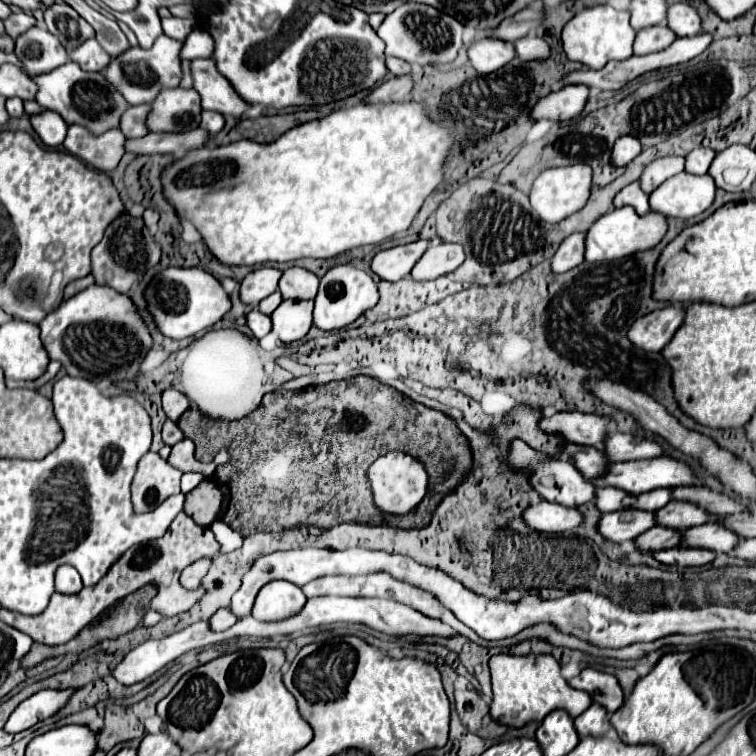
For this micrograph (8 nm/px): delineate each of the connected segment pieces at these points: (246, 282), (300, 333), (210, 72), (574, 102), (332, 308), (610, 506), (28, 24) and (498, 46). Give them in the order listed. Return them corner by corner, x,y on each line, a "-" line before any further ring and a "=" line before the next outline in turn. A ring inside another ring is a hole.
260,268
252,274
248,274
242,280
242,288
240,288
242,304
258,306
260,300
268,298
278,288
280,276
282,276
282,272
276,268
=
284,300
272,312
272,332
286,344
304,338
312,326
312,306
312,300
=
210,58
206,60
192,60
190,64
194,90
202,96
202,108
220,112
224,116
236,116
240,118
248,104
242,102
242,98
234,92
232,84
214,68
214,62
=
570,84
550,96
538,100
538,108
534,108
534,118
550,118
550,120
572,120
582,114
590,96
590,88
584,84
=
342,264
330,268
324,278
320,280
320,290
316,296
316,306
314,306
314,324
320,330
340,330
352,324
358,316
362,316
368,308
372,308
378,302
378,286
372,280
370,274
364,270
352,266
352,264
=
604,486
598,490
598,500
596,500
596,506
606,514
606,512
616,512
616,510
622,510
624,504
622,500
626,498
628,494
620,488
612,488
612,486
=
20,12
20,14
12,14
10,18
4,20
4,26
6,26
6,32
12,36
12,38
18,38
20,34
24,34
26,30
30,30
32,26
36,26
36,18
28,12
=
480,38
468,48
468,60
478,74
490,74
506,66
516,56
514,46
500,38

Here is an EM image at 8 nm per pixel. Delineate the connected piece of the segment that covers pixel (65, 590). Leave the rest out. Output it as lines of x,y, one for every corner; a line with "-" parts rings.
62,566
56,572
56,592
60,594
78,594
82,590
82,580
76,568
72,566

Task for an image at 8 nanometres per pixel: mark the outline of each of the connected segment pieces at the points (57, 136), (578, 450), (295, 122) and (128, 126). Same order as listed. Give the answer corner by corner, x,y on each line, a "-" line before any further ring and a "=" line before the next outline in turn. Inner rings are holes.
42,112
42,114
36,114
30,118
36,134
40,136
40,140
46,144
46,146
62,146
64,138
66,138
66,130
68,130
68,124
62,120
60,114
56,112
=
574,444
574,466
584,472
586,478
602,478
606,474
608,458
598,448
=
302,110
302,112
294,112
294,114
284,114
284,116
262,116
256,120
240,120
228,134
230,142
234,140
254,140
254,142
274,142
276,138
280,138
284,132
288,132
294,126
300,126
312,118
322,116
322,112
314,112
314,110
=
148,104
142,106
130,106
122,118
120,118
120,130
124,132
126,138
140,138
146,136
146,112
148,112

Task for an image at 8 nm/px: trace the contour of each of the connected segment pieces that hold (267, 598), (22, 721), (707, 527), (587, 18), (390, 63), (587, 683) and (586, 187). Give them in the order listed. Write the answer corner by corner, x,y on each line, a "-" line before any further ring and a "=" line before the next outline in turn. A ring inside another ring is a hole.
272,580
258,592
252,616
258,620
282,620
300,612
304,604
306,596
302,588
286,580
=
40,690
34,696
26,698
8,718
4,730
8,734
22,732
26,728
32,728
34,724
50,718
56,714
72,696
74,690
=
714,520
710,524
702,524
698,528
688,528
688,530
682,532
682,536
686,536
682,546
706,548
706,550
724,552
724,554
734,552
736,546
744,540
742,536
738,536
736,532
732,532
730,528
726,528
718,520
=
600,4
600,6
594,6
594,8
584,8
562,30
562,44
564,44
564,52
566,52
568,60
580,62
580,64
584,64
584,66
588,66
592,70
602,68
610,60
626,60
626,58
630,58
634,54
634,50
632,50
634,38
636,38
636,30
630,26
630,12
628,10
616,10
610,4
=
386,58
386,68
394,74
394,76
402,76
410,72
410,64
406,64
404,60
398,58
=
594,668
582,670
576,678
570,680
570,686
574,686
576,690
588,692
592,696
592,700
602,704
608,712
616,712
624,702
624,694
622,694
622,688
620,688
616,676
598,672
=
574,164
564,168
548,168
534,180
532,192
530,192
530,204
540,214
542,220
554,224
564,220
566,216
578,212
588,196
590,196
590,182
592,182
592,170
586,164

